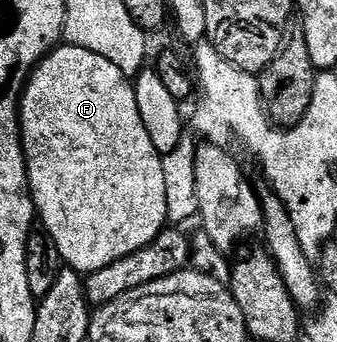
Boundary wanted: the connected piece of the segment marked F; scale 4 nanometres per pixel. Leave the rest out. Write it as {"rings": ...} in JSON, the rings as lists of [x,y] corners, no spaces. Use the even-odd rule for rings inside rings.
{"rings":[[[60,45],[47,54],[32,71],[31,78],[23,88],[19,101],[19,134],[23,136],[23,156],[27,162],[27,180],[31,186],[31,199],[35,202],[35,214],[38,222],[43,223],[45,229],[49,229],[49,237],[53,237],[57,244],[57,253],[70,270],[90,273],[105,269],[105,265],[113,265],[113,261],[121,261],[121,257],[129,257],[129,253],[137,253],[137,249],[148,247],[168,226],[163,156],[149,138],[145,121],[141,121],[134,82],[125,73],[121,73],[121,69],[113,65],[113,61],[105,61],[101,53],[89,53],[89,49]]]}

